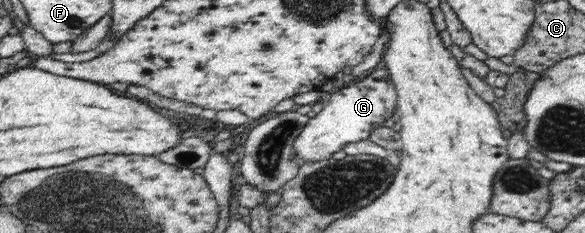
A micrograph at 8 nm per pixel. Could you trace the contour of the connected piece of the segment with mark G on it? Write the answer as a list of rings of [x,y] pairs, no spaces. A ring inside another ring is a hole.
[[[384,65],[376,67],[365,79],[350,81],[342,89],[334,89],[324,99],[325,107],[310,118],[301,134],[293,141],[294,152],[300,162],[323,161],[334,152],[339,152],[345,144],[369,138],[369,132],[383,125],[396,112],[397,91]]]

